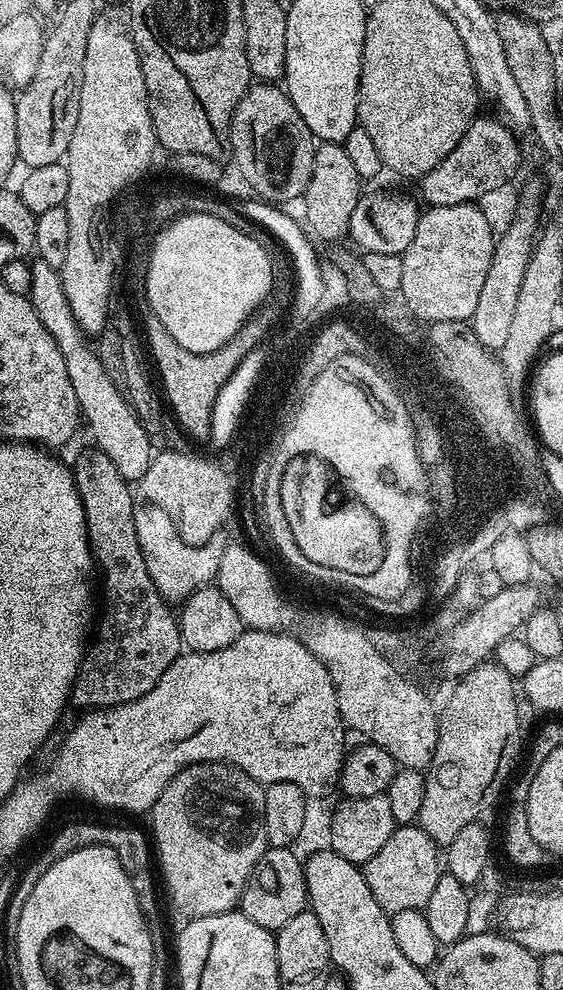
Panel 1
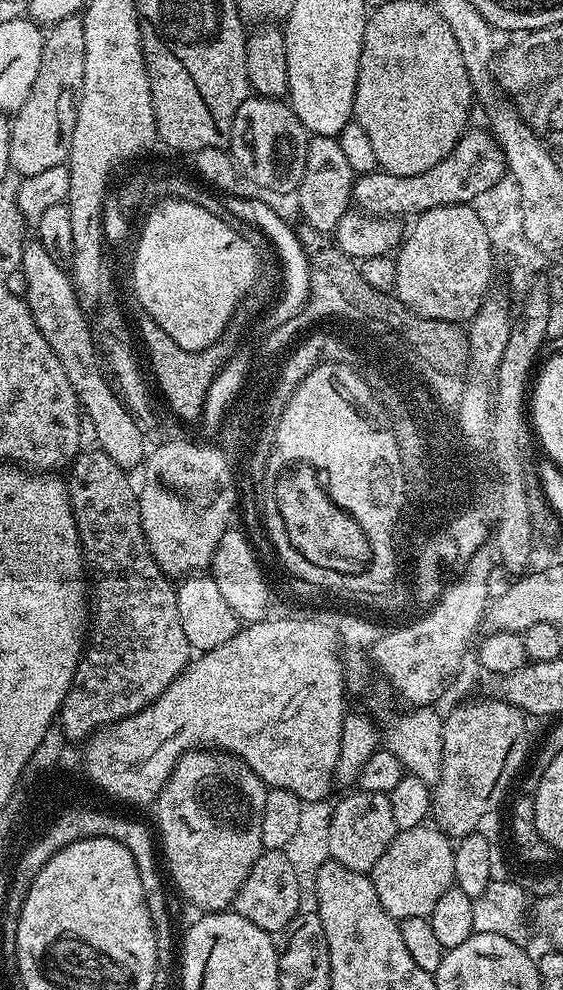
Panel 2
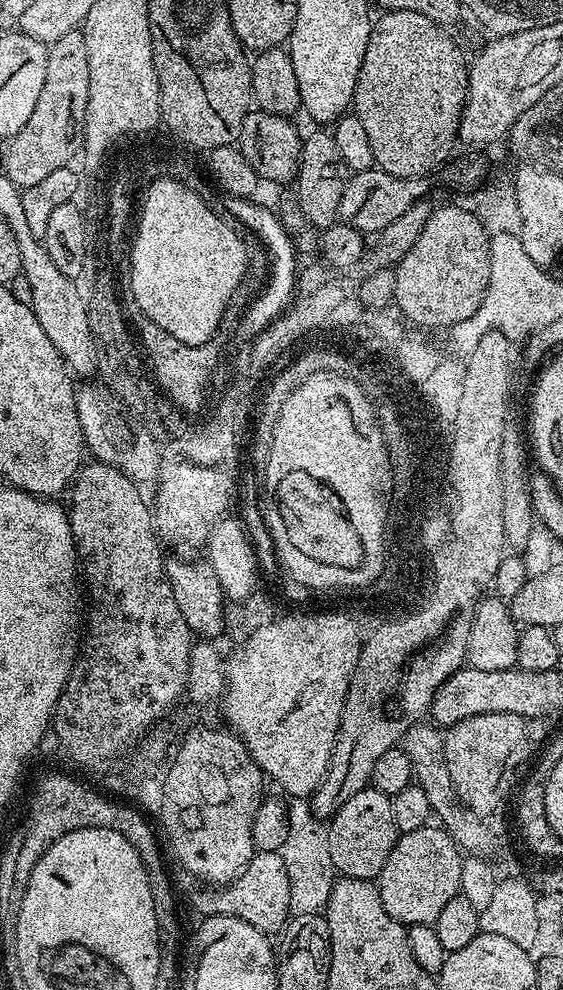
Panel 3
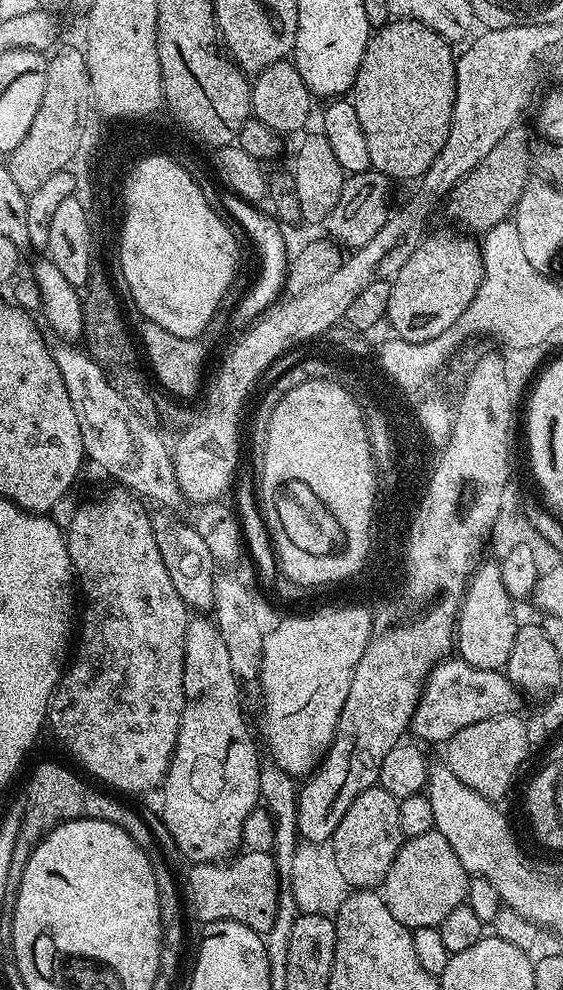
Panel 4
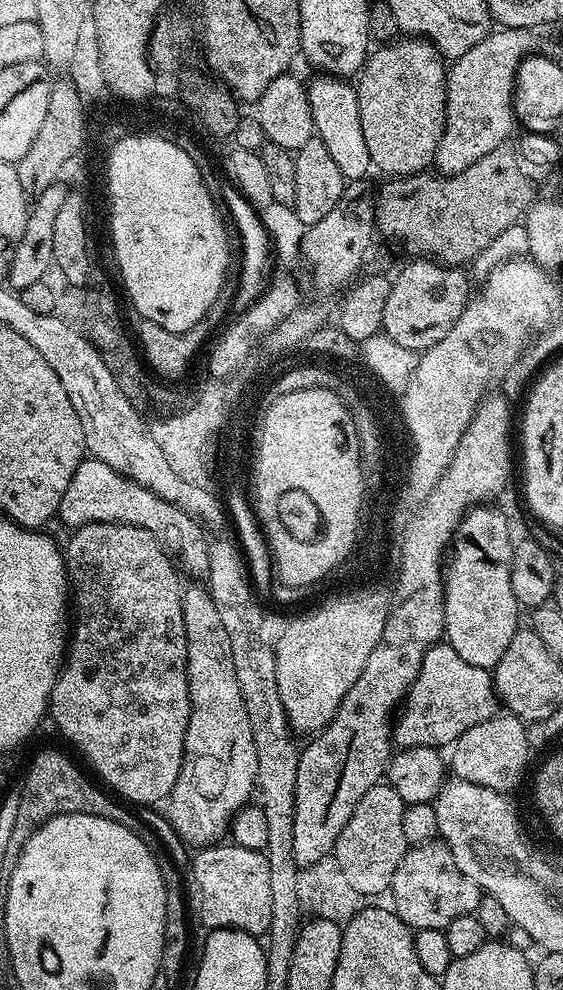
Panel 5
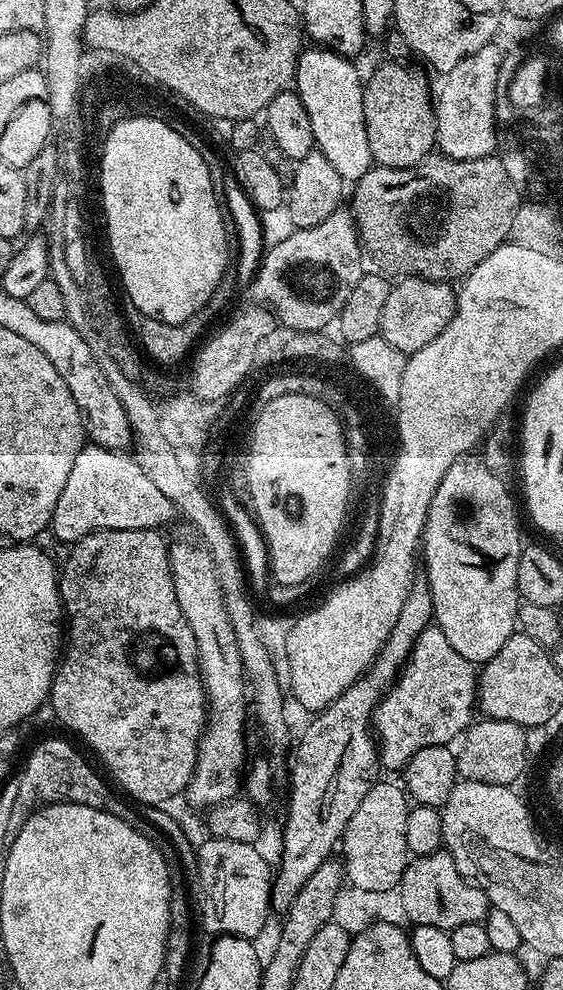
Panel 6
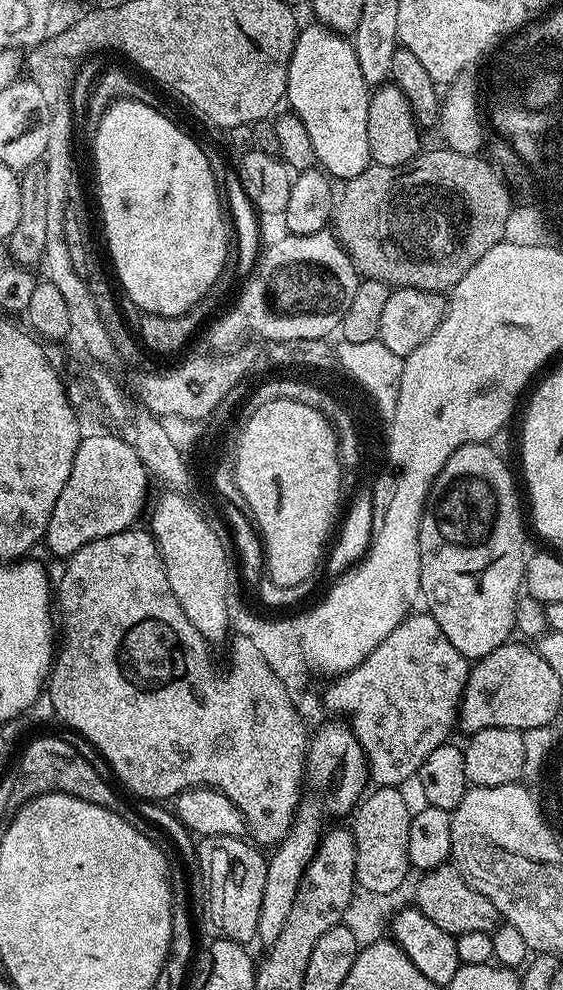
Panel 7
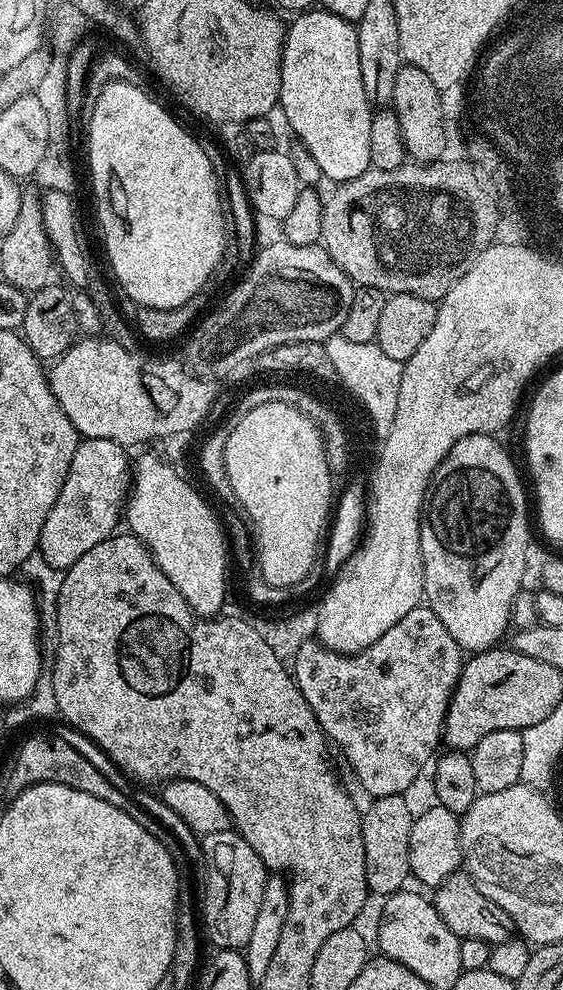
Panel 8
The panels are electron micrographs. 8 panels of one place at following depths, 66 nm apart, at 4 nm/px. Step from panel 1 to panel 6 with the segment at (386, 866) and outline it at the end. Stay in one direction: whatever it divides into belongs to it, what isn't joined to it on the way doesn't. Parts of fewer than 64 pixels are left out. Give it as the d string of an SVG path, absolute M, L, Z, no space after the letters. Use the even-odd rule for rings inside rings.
M447 850L415 857L402 874L398 891L402 898L405 921L413 925L438 926L451 930L454 926L482 922L488 916L490 905L486 894L456 869L454 858Z

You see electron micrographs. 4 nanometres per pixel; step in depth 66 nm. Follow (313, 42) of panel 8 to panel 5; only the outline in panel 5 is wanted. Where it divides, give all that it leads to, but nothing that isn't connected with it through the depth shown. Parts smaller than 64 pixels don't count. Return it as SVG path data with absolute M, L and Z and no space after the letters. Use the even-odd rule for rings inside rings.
M316 74L311 81L307 81L307 90L310 100L310 108L313 110L313 126L315 135L322 142L326 142L326 150L330 150L338 170L342 170L345 181L362 180L373 171L370 149L366 146L366 138L362 134L362 117L358 114L358 94L355 87L347 79L329 76L327 74Z

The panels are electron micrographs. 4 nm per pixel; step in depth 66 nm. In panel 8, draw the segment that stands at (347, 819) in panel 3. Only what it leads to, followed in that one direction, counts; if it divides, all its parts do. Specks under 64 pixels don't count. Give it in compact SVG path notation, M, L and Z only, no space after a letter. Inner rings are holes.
M403 795L378 796L362 812L362 846L366 846L366 882L373 897L387 898L410 880L410 826L414 811Z

